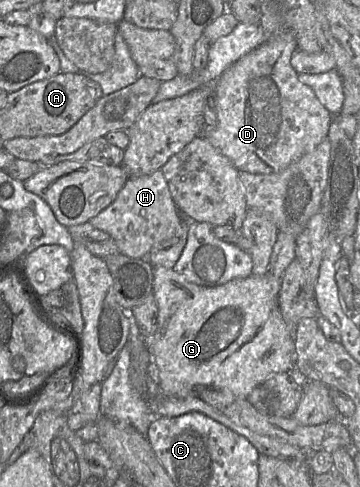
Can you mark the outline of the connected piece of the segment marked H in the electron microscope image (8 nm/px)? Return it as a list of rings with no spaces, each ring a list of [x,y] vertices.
[[[161,169],[138,177],[128,177],[116,199],[90,219],[97,229],[108,233],[119,252],[136,259],[146,259],[153,247],[167,248],[182,235],[183,216],[176,206]]]

